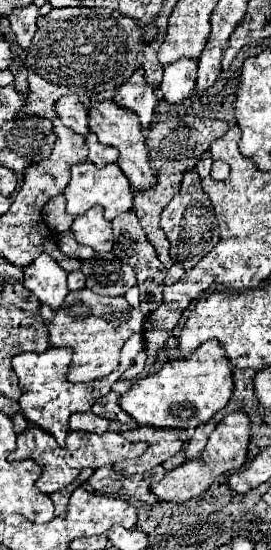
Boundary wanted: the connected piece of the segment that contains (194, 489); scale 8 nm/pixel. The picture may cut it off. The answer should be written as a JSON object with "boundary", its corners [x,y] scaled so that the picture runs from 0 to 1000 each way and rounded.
{"boundary":[[[897,747],[845,751],[779,787],[771,805],[764,805],[742,835],[705,835],[705,838],[683,838],[675,845],[661,845],[661,849],[631,853],[587,878],[565,882],[565,896],[579,896],[579,904],[594,911],[638,911],[638,915],[675,915],[675,911],[697,911],[712,904],[734,904],[756,889],[779,885],[793,867],[823,864],[830,856],[882,853],[911,838],[919,798],[926,798],[919,755],[897,751]]]}

